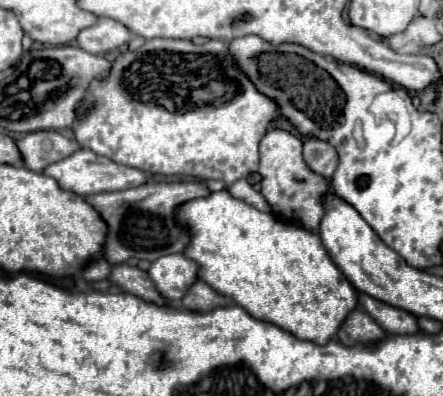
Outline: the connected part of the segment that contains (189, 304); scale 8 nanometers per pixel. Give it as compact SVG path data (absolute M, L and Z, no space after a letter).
M196 281L188 287L186 295L182 297L184 309L210 309L210 305L224 305L224 299L210 289L204 281Z

